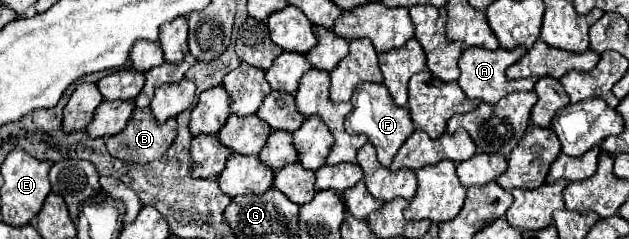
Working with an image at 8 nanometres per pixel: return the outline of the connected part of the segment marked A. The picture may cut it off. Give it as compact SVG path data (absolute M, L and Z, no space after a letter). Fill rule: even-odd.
M467 47L459 57L461 75L459 75L457 83L467 93L467 97L471 97L471 99L479 97L479 101L485 101L485 103L497 103L499 99L503 99L505 95L509 95L513 91L531 91L535 87L535 83L537 83L537 77L511 81L505 75L505 69L509 65L513 65L519 57L523 57L525 51L527 49L523 49L523 47L515 47L515 49L501 49L499 47L495 51L489 51L489 49L483 49L483 47Z

